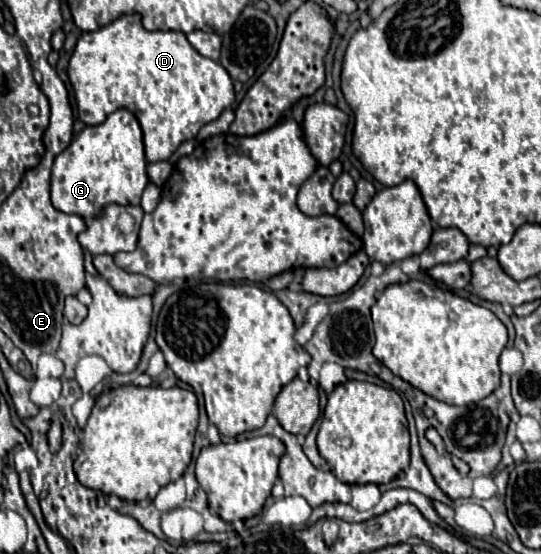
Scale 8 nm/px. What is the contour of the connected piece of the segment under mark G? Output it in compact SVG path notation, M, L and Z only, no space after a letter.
M118 109L108 115L108 119L94 127L84 127L64 149L52 167L52 205L62 213L80 215L84 219L100 217L102 209L110 203L118 205L140 205L140 195L148 185L146 173L146 157L142 143L142 129L136 117L128 109Z

